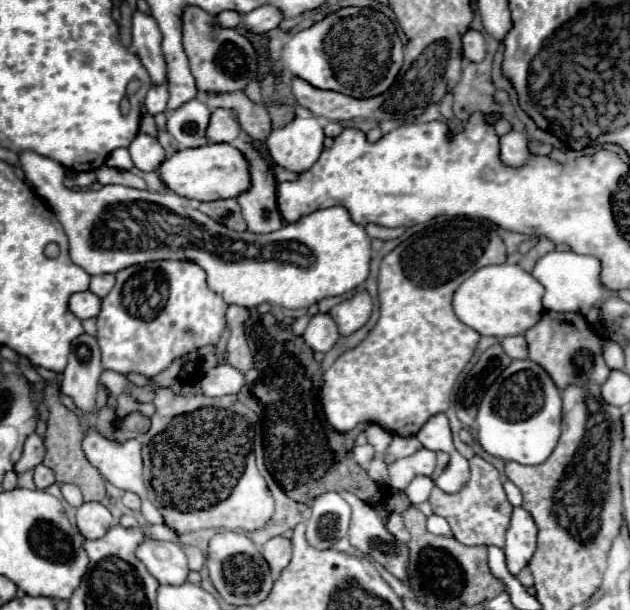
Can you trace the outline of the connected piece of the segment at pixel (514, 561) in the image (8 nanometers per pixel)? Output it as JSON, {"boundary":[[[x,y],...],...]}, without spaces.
{"boundary":[[[514,507],[512,521],[506,533],[506,547],[504,547],[510,573],[518,575],[520,569],[528,565],[536,549],[536,533],[538,529],[530,513],[522,507]]]}

